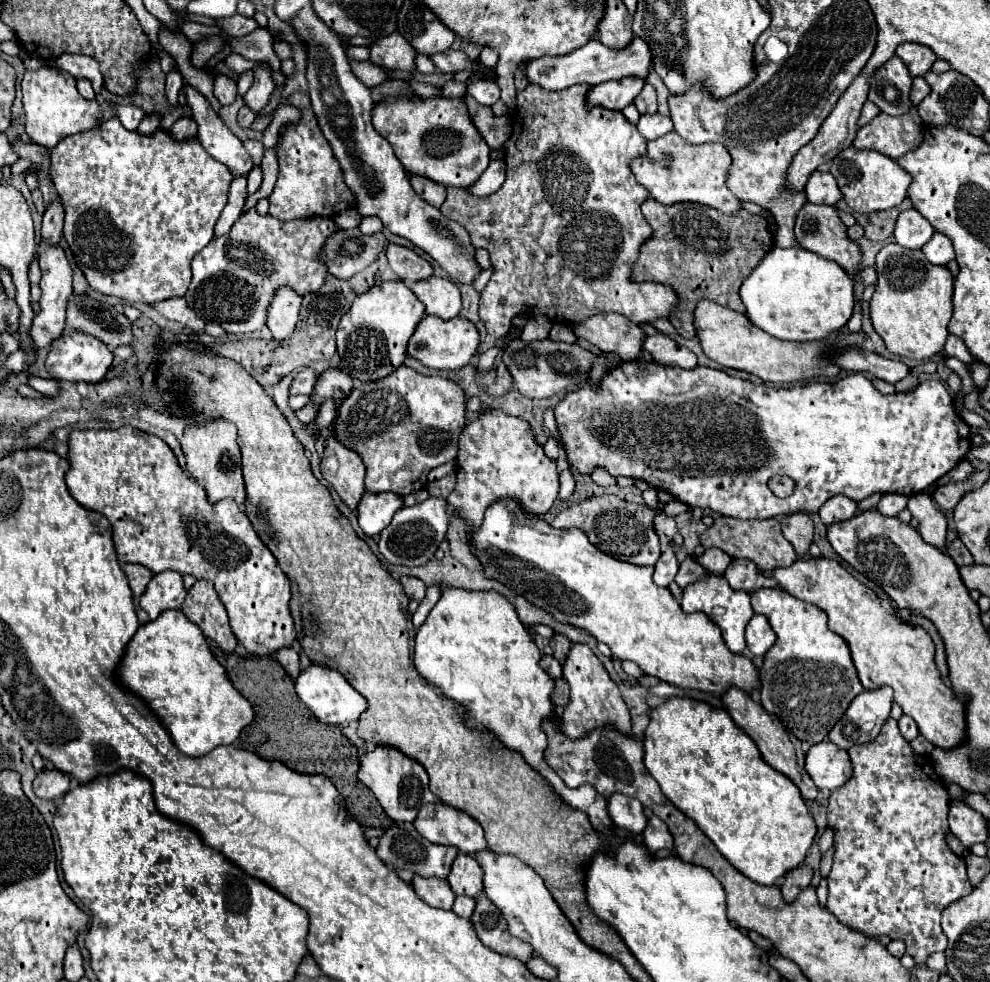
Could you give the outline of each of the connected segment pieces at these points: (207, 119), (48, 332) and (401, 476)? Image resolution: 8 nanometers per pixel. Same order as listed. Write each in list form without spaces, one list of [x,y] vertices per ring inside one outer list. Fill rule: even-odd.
[[[185,84],[181,88],[181,94],[185,96],[187,106],[193,112],[193,120],[199,124],[199,140],[203,140],[203,148],[207,148],[211,156],[227,164],[233,176],[247,174],[253,168],[247,150],[243,148],[241,140],[219,120],[209,100],[191,84]]]
[[[39,238],[39,258],[37,260],[39,260],[39,266],[43,272],[43,278],[39,282],[43,296],[41,296],[41,312],[33,320],[31,338],[35,340],[35,346],[41,350],[41,348],[47,348],[47,344],[51,344],[51,340],[59,338],[65,330],[65,304],[67,304],[67,298],[73,294],[73,270],[69,266],[65,250],[59,244],[51,244],[43,238]]]
[[[399,368],[387,380],[377,380],[375,384],[357,384],[355,392],[343,400],[343,408],[333,422],[335,434],[349,448],[355,448],[367,466],[367,492],[393,492],[397,496],[407,496],[415,490],[427,486],[427,474],[457,458],[459,436],[467,426],[467,398],[459,384],[441,376],[423,376],[413,368]]]

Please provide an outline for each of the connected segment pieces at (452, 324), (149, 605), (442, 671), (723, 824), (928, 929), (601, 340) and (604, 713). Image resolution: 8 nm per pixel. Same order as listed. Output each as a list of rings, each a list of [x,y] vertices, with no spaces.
[[[425,316],[409,342],[409,356],[437,370],[459,370],[463,366],[469,366],[477,354],[479,354],[479,330],[473,322],[459,316],[451,320]]]
[[[161,572],[151,578],[147,584],[139,606],[149,614],[151,620],[155,620],[163,610],[177,610],[183,604],[185,598],[183,588],[183,576],[179,572]]]
[[[445,588],[441,592],[439,602],[433,606],[433,610],[429,612],[427,620],[423,622],[423,626],[417,630],[415,636],[415,668],[417,672],[433,686],[439,686],[443,690],[445,696],[457,700],[459,704],[463,704],[469,710],[469,718],[467,724],[471,728],[489,728],[491,732],[495,732],[495,736],[511,750],[517,750],[523,754],[523,758],[543,776],[551,782],[551,786],[557,790],[557,794],[571,804],[573,808],[583,810],[591,824],[595,826],[595,830],[609,834],[611,844],[621,844],[621,838],[611,836],[609,826],[613,824],[607,816],[607,798],[599,796],[595,792],[595,788],[591,788],[589,784],[585,784],[583,788],[567,788],[563,784],[563,780],[559,780],[559,776],[547,766],[547,762],[543,760],[543,750],[547,746],[547,736],[541,730],[541,718],[553,714],[553,704],[549,700],[551,692],[553,692],[553,678],[543,672],[539,668],[539,658],[541,652],[535,646],[531,634],[527,632],[527,628],[521,624],[515,606],[505,600],[499,592],[471,592],[471,590],[463,590],[463,588]]]
[[[669,698],[663,706],[653,708],[651,722],[645,730],[645,768],[659,782],[663,794],[711,838],[717,850],[747,878],[773,886],[787,872],[803,864],[807,850],[817,834],[815,820],[799,788],[781,772],[771,768],[755,742],[731,722],[723,708],[709,706],[691,698]]]
[[[895,718],[883,724],[875,740],[855,744],[849,756],[853,762],[853,776],[845,786],[831,792],[827,806],[827,828],[835,832],[833,868],[827,878],[827,910],[841,924],[869,938],[887,934],[891,940],[903,940],[907,954],[915,958],[917,966],[925,966],[931,954],[947,948],[947,938],[939,926],[943,908],[973,890],[967,880],[963,858],[953,854],[947,846],[949,794],[939,776],[935,776],[929,758],[915,754],[911,744],[903,740]]]
[[[621,314],[591,316],[573,330],[579,338],[589,340],[599,350],[615,352],[623,362],[635,360],[643,352],[643,342],[647,338],[641,326],[631,324],[631,320]]]
[[[571,644],[571,650],[563,662],[563,678],[569,684],[569,704],[565,706],[565,712],[561,716],[561,732],[569,738],[579,738],[599,726],[613,724],[617,730],[631,734],[631,720],[629,710],[619,694],[617,684],[609,678],[603,664],[597,660],[597,656],[589,650],[587,644]]]

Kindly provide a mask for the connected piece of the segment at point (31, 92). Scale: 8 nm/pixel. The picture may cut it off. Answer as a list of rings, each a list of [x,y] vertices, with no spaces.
[[[41,66],[39,70],[27,70],[21,80],[23,108],[25,108],[25,130],[35,144],[53,148],[61,138],[77,134],[85,128],[93,128],[99,122],[97,102],[89,102],[79,96],[77,80],[55,66]]]

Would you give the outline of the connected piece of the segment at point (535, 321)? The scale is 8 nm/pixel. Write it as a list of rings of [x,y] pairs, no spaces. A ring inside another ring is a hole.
[[[546,316],[530,317],[522,329],[520,339],[525,343],[546,339],[549,337],[552,325]]]

